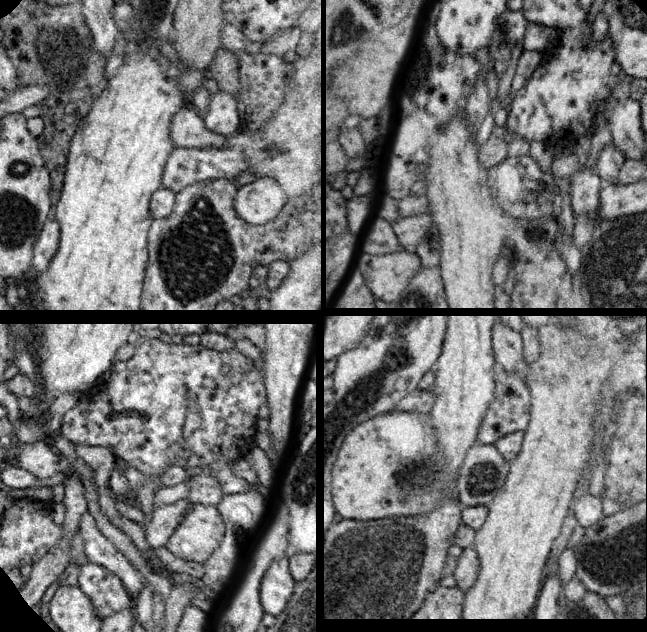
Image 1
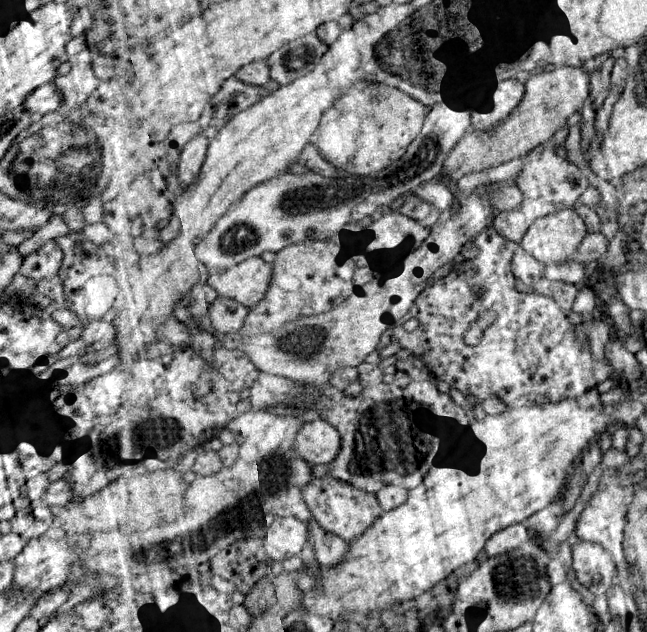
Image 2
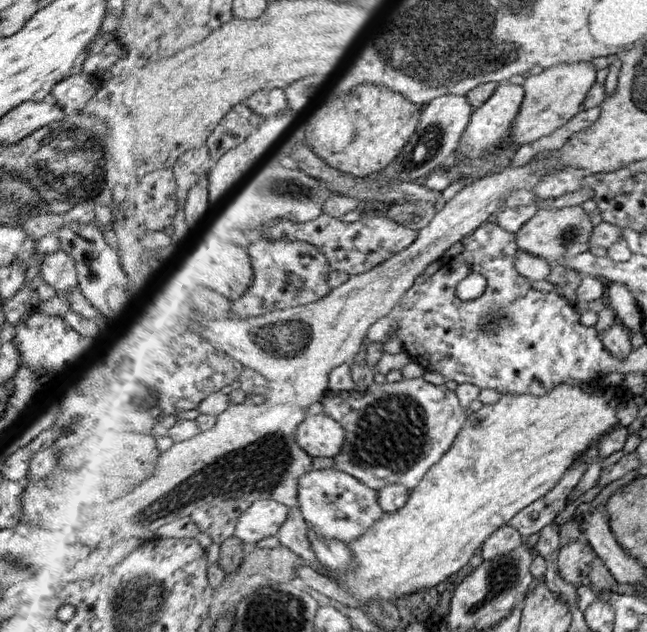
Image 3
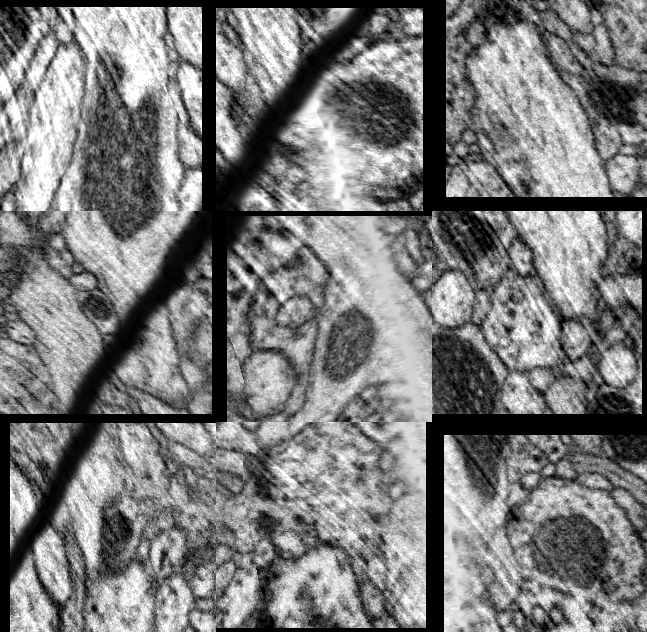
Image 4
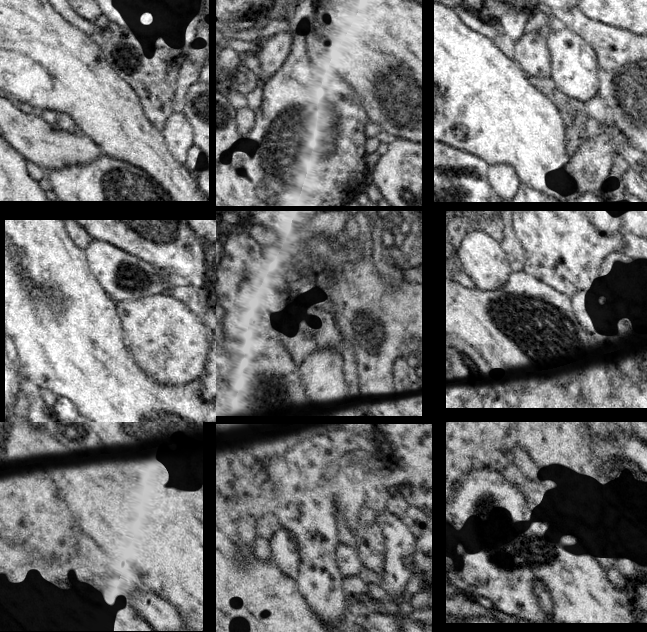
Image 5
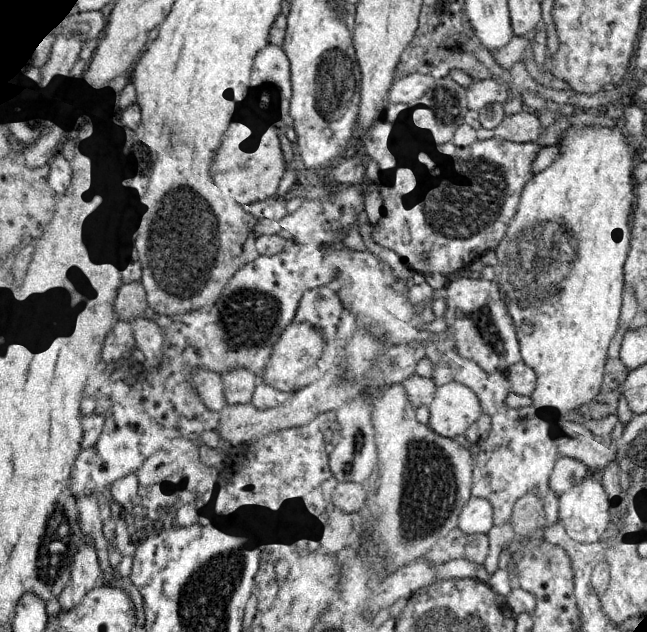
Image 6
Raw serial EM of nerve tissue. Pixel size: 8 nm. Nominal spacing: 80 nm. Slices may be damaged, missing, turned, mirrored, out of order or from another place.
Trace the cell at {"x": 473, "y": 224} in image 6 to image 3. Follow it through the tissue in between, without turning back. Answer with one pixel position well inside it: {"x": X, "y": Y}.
{"x": 513, "y": 340}

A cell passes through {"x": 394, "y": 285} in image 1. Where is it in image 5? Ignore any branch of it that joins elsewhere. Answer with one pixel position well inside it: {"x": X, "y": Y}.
{"x": 322, "y": 371}

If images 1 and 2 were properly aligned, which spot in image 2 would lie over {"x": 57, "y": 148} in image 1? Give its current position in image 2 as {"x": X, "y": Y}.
{"x": 433, "y": 602}

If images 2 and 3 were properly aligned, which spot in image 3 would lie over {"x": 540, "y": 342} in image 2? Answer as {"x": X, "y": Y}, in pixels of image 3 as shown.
{"x": 541, "y": 336}

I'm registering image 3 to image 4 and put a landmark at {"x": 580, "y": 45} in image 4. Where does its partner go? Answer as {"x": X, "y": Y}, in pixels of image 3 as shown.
{"x": 618, "y": 467}

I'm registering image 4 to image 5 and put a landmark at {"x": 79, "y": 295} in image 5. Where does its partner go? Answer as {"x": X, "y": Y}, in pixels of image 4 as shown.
{"x": 153, "y": 207}

